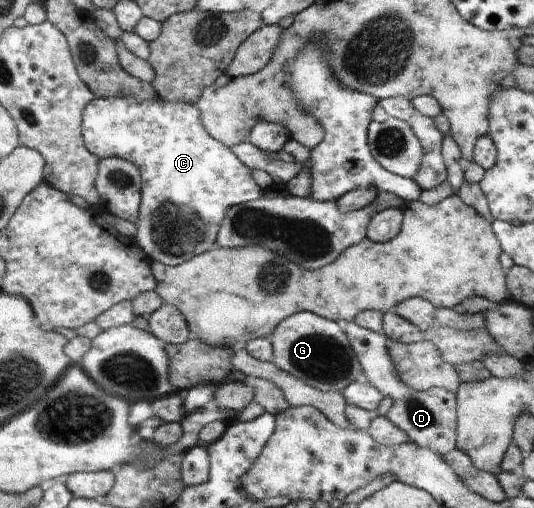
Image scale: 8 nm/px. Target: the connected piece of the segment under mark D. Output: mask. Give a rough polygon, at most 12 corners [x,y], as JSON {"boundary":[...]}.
{"boundary":[[342,324],[385,417],[442,456],[458,445],[458,396],[398,375],[386,335]]}

